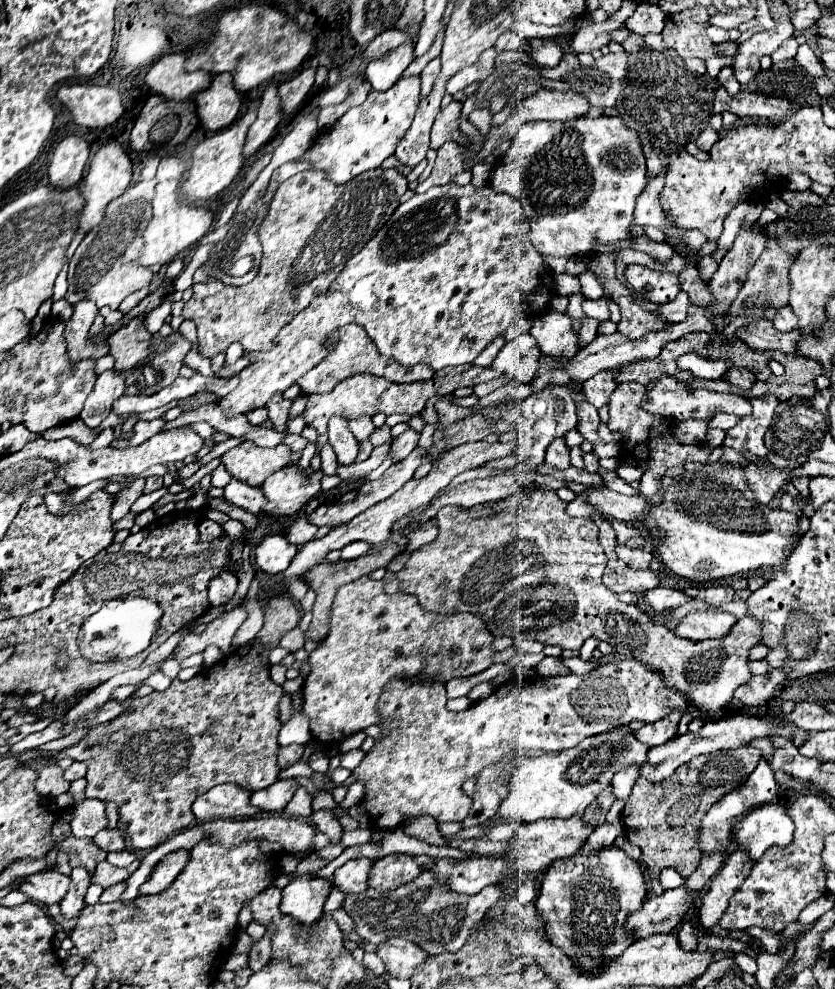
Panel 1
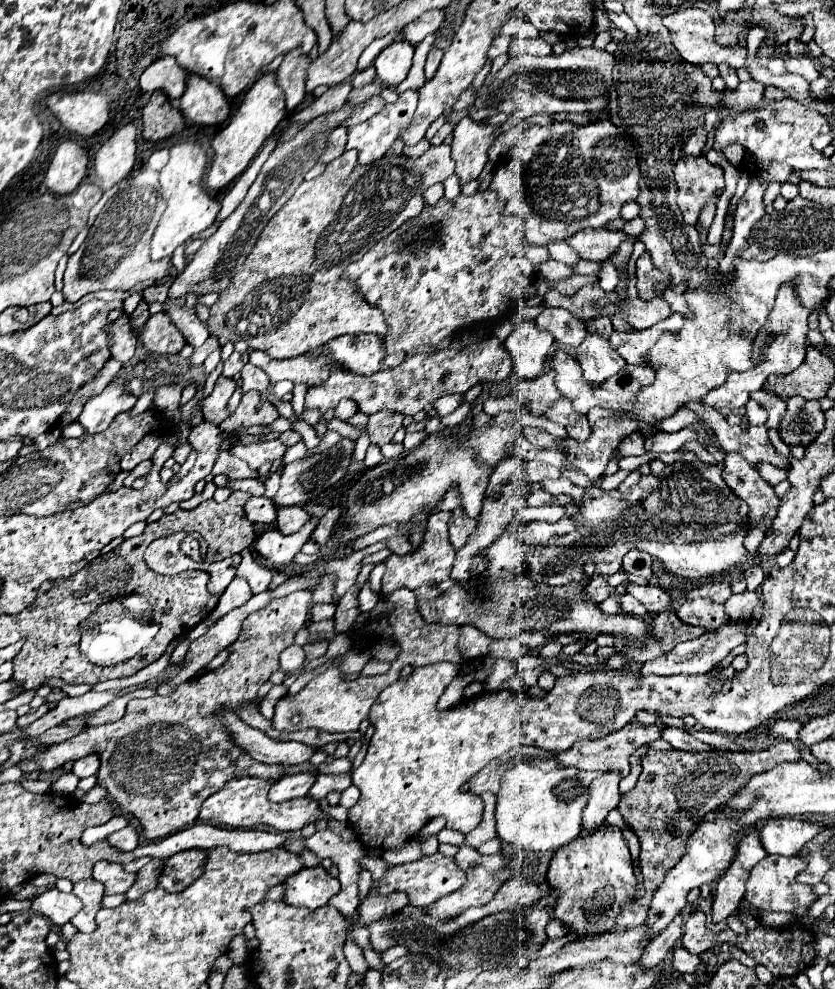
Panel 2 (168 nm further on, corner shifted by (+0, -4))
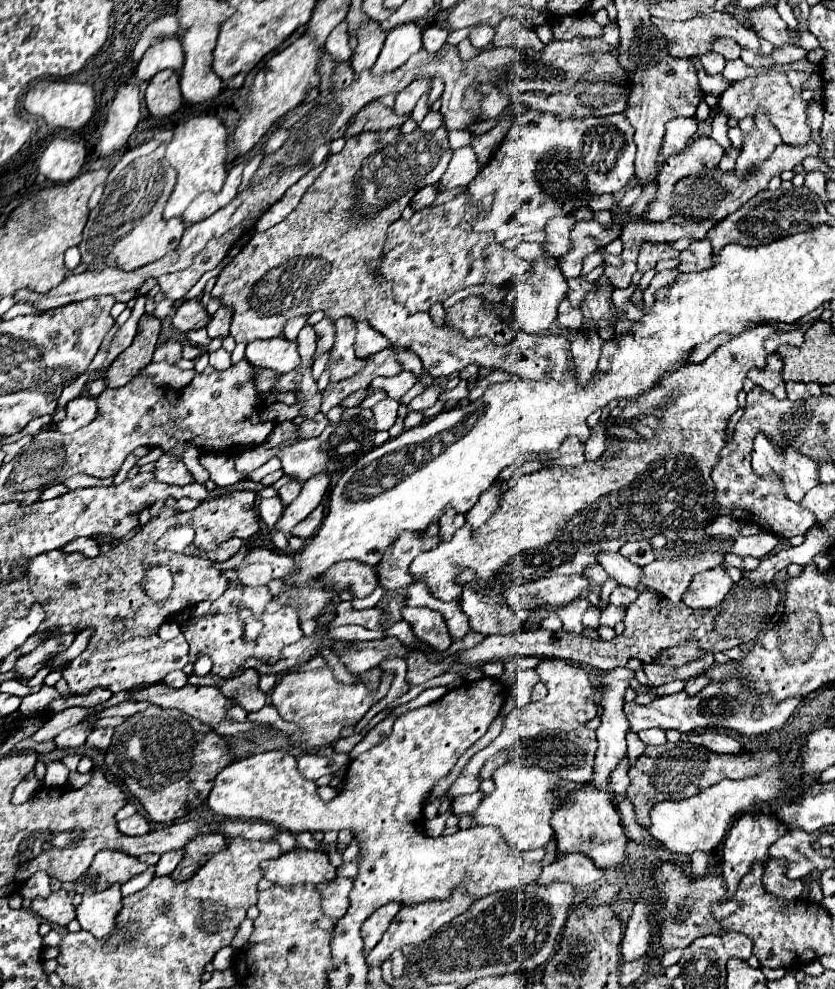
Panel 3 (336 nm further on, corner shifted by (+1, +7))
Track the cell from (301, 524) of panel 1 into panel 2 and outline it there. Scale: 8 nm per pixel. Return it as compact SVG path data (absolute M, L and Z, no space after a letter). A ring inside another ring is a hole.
M290 506L284 510L278 510L278 518L276 518L276 526L282 534L292 534L296 530L300 530L306 522L310 520L310 514L300 508L300 506Z

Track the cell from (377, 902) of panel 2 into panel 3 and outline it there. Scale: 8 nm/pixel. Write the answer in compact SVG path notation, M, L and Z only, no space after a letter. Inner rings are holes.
M387 903L387 905L383 905L379 911L375 911L375 913L363 923L363 927L361 927L361 937L363 937L363 941L365 941L365 947L363 947L363 953L365 953L365 955L379 943L379 939L383 937L383 933L387 931L389 923L395 919L395 915L397 915L399 909L401 909L399 903Z

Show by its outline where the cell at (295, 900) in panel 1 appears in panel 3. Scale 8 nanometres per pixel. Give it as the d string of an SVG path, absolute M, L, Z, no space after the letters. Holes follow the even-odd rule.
M295 847L295 851L283 853L277 859L261 863L265 879L275 885L297 885L297 883L323 883L335 879L335 867L323 851L307 851Z

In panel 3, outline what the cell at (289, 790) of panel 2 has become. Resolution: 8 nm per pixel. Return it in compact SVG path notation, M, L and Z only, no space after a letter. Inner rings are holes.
M307 753L299 759L299 773L311 781L323 777L323 775L331 775L337 769L345 767L349 763L349 755L347 753L333 753L333 755L313 755Z

